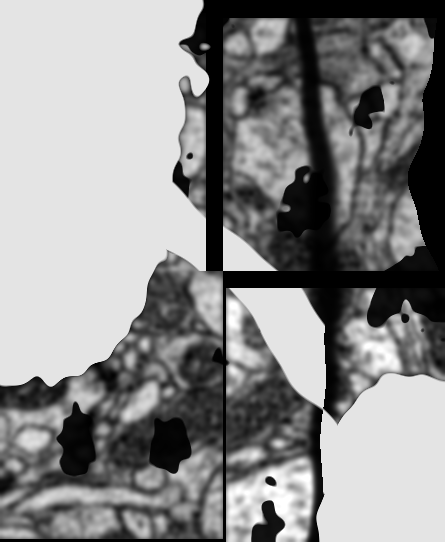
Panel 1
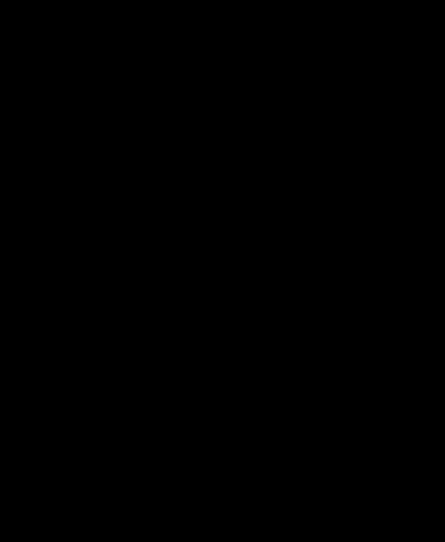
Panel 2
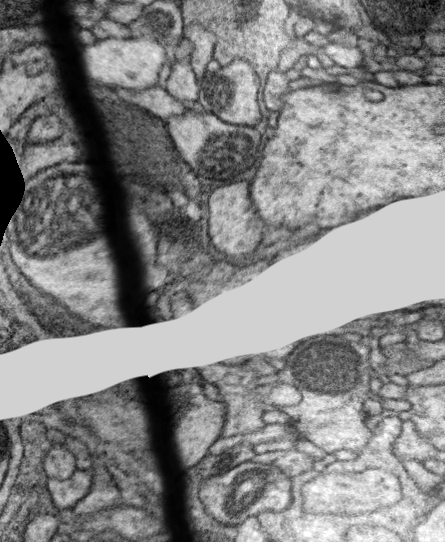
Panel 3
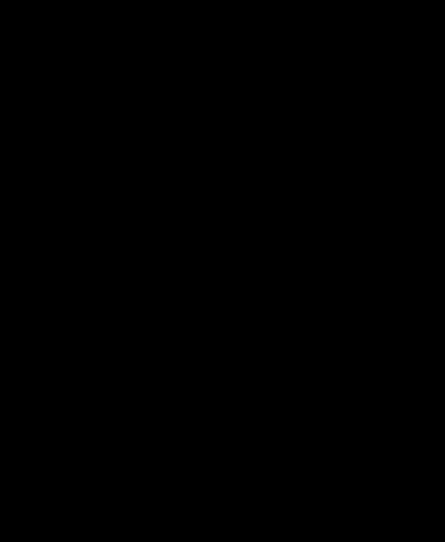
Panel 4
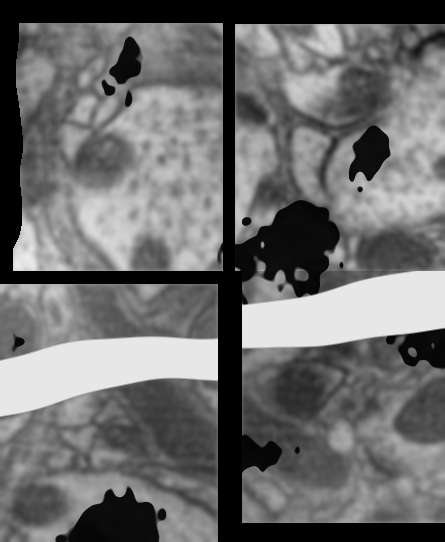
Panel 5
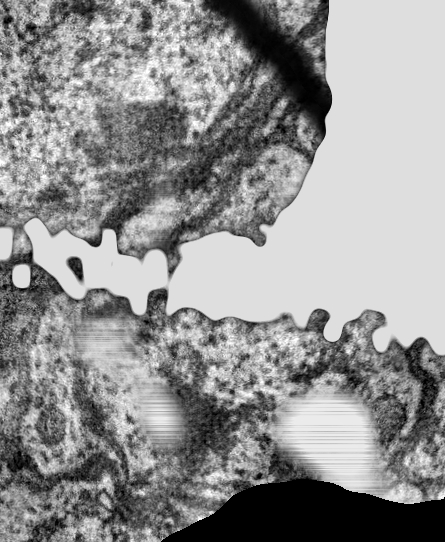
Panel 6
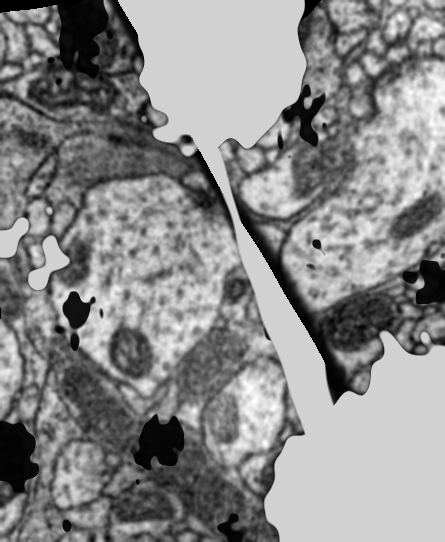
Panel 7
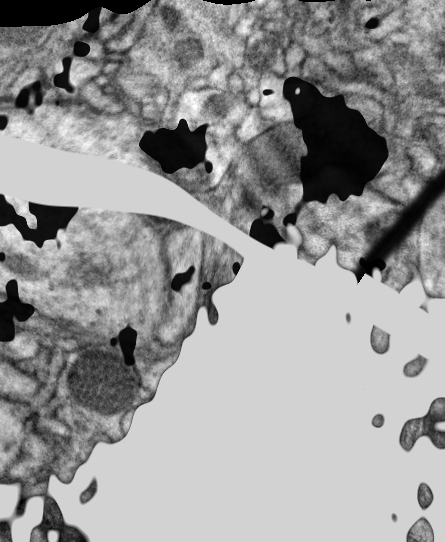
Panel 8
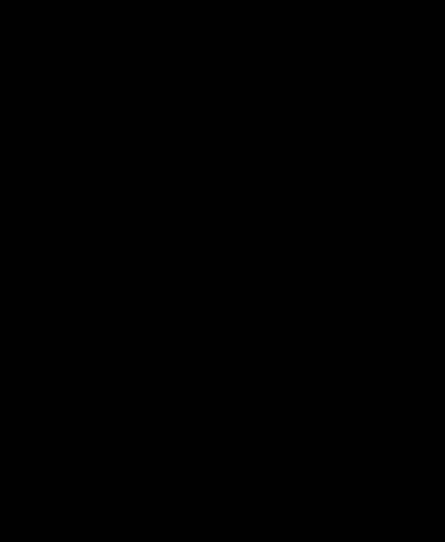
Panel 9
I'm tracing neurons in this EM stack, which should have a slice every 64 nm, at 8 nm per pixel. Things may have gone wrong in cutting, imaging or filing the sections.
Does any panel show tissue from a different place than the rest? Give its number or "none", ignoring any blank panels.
6

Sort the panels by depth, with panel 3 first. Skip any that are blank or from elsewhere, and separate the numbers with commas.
3, 8, 5, 7, 1

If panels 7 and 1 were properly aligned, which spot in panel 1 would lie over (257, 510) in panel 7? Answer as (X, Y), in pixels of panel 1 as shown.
(217, 393)

